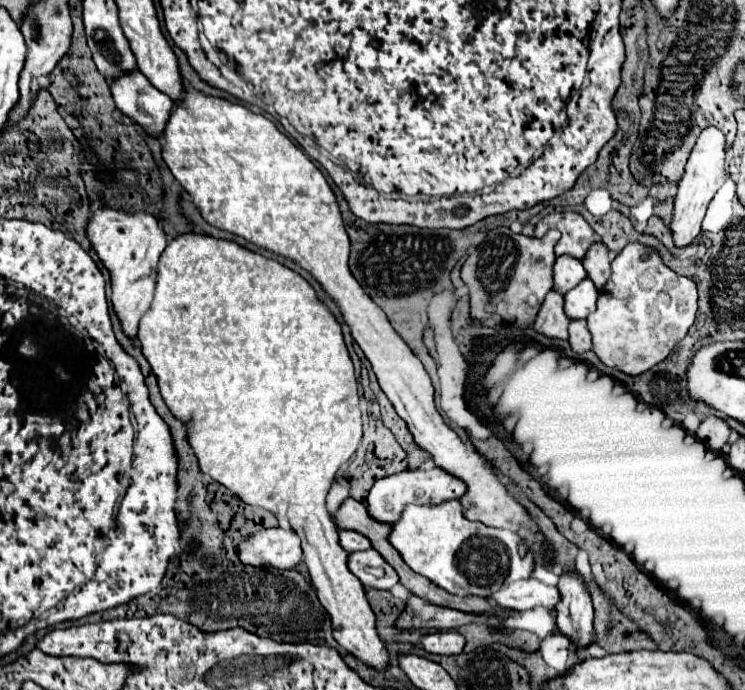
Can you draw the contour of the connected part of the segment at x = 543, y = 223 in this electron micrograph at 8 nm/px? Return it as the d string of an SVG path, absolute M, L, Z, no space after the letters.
M564 210L564 212L552 212L548 216L544 216L538 224L536 224L536 238L542 238L548 230L560 230L562 238L558 240L554 254L562 256L568 254L576 260L582 260L588 252L588 248L592 244L596 244L600 238L596 236L596 232L590 228L590 224L576 212Z

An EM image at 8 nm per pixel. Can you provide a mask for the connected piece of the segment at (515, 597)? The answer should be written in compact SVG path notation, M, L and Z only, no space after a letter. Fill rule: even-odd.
M528 578L504 586L498 592L492 592L490 600L494 600L498 606L506 610L516 610L516 612L532 610L536 606L554 608L558 604L558 588L552 588L536 578Z

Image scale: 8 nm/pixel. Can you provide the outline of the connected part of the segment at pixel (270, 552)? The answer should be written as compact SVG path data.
M260 530L248 536L236 548L244 566L270 566L270 568L294 568L300 562L302 548L294 530Z

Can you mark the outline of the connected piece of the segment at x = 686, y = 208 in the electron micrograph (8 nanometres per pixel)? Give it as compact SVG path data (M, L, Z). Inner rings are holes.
M704 128L702 134L698 136L698 142L688 158L686 164L686 172L678 184L678 192L674 198L674 212L672 212L672 222L670 222L670 230L672 230L672 238L674 238L674 246L676 248L684 248L688 244L692 244L698 234L700 234L700 224L702 218L706 214L708 202L714 198L716 190L724 184L726 176L726 160L728 152L724 150L724 134L716 128Z

